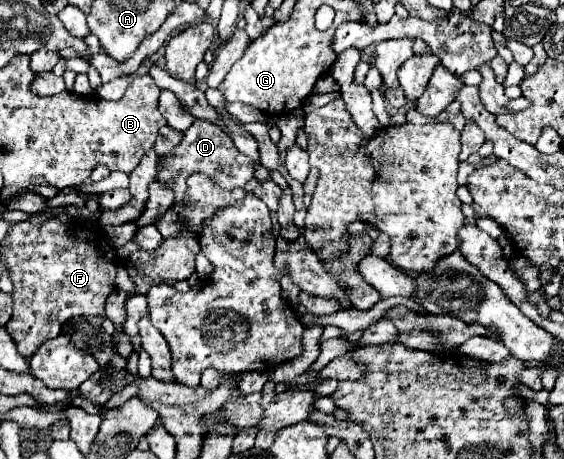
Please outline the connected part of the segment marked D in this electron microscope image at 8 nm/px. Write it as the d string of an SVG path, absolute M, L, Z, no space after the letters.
M195 118L195 122L187 128L183 142L179 144L177 150L165 154L157 166L157 182L171 186L175 192L175 202L183 202L185 198L185 180L191 174L205 174L209 176L219 188L223 190L235 190L235 188L245 188L249 180L253 180L255 166L259 162L249 162L249 158L237 150L233 140L215 124Z

